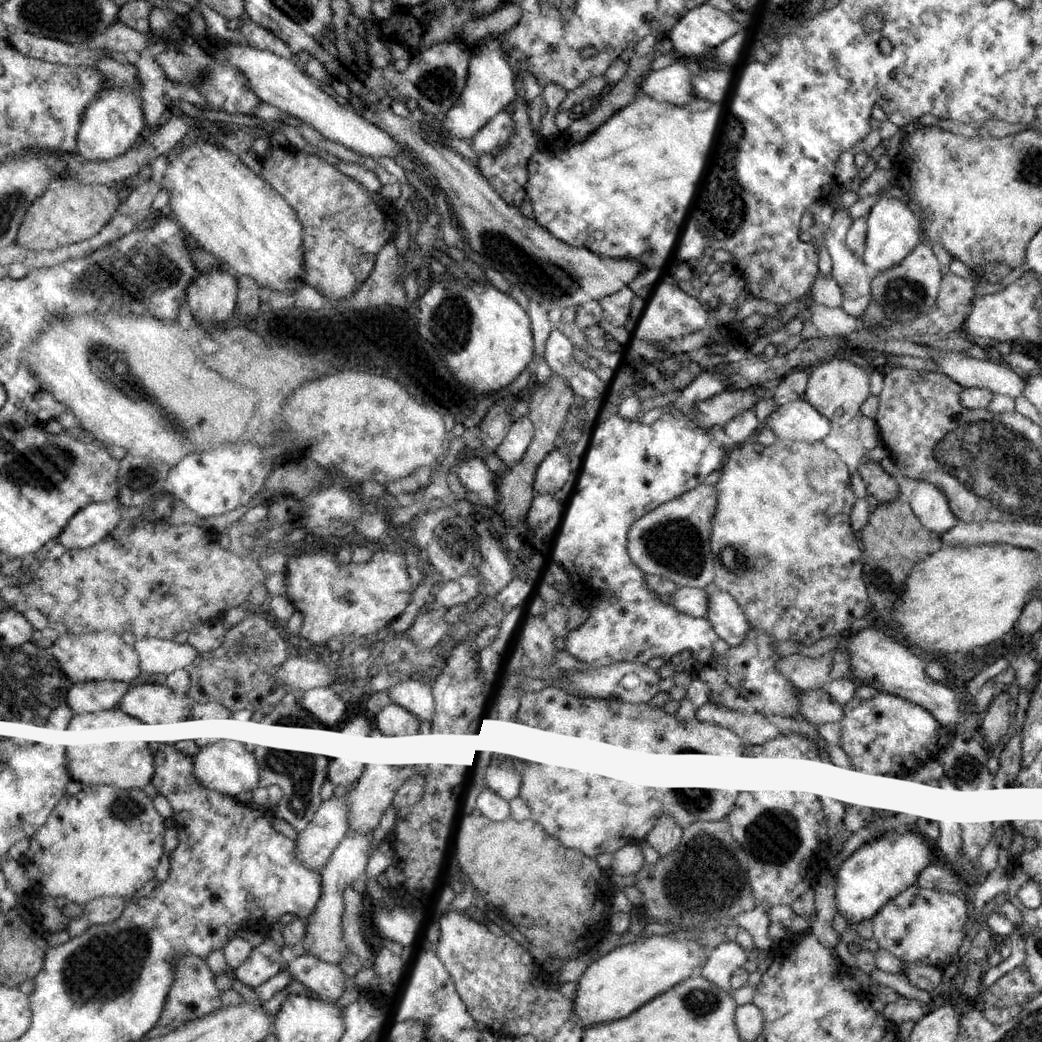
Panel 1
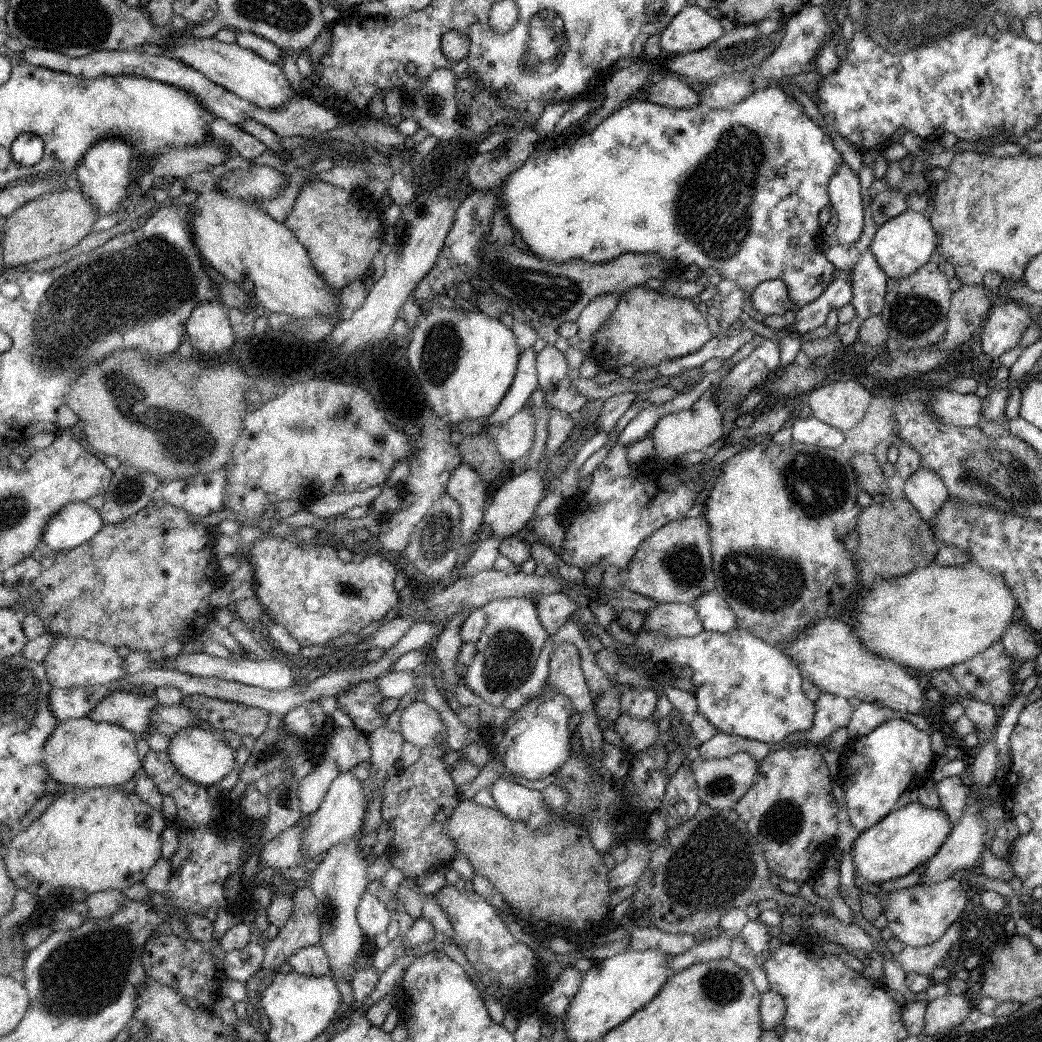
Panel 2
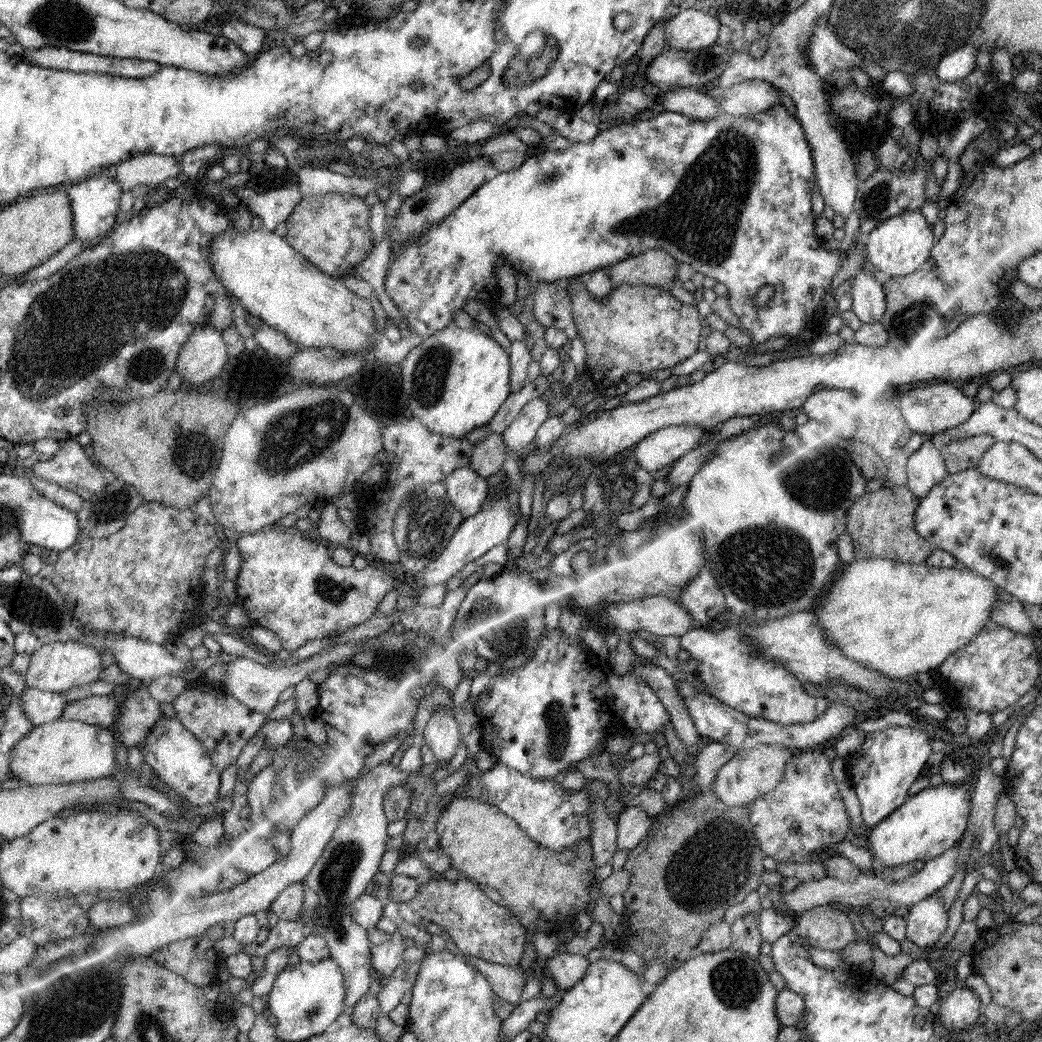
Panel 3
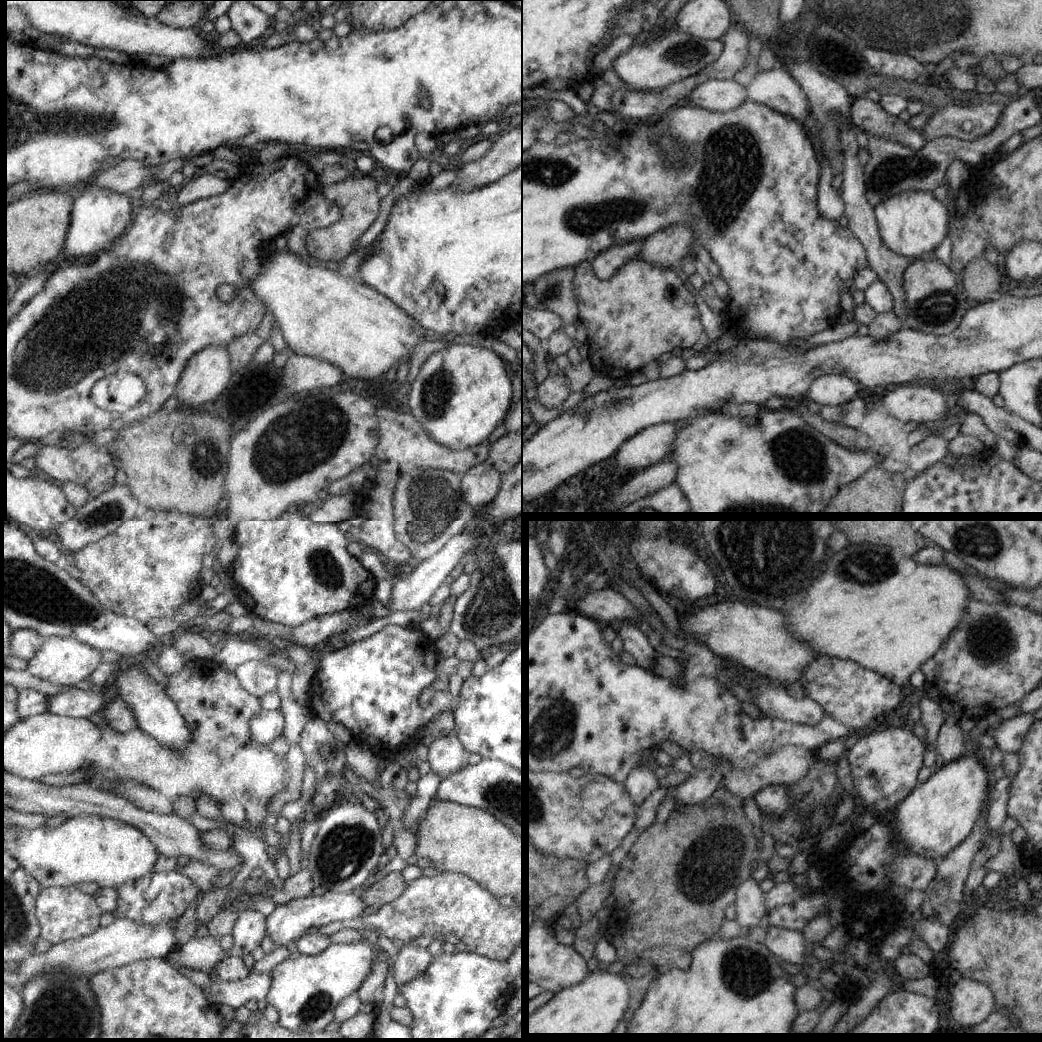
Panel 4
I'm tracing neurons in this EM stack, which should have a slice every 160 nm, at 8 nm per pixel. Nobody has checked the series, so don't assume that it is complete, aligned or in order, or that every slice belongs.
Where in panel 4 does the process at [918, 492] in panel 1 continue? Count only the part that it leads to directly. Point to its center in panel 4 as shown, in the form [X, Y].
[929, 450]

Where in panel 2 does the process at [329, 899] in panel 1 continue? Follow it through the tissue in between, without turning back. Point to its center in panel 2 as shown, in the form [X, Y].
[303, 930]

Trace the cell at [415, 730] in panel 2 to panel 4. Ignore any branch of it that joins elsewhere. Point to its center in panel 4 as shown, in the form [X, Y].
[446, 755]

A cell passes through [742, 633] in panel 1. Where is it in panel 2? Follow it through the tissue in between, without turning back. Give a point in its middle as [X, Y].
[716, 616]

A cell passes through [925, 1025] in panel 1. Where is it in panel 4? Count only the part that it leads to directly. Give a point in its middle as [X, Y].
[971, 1003]

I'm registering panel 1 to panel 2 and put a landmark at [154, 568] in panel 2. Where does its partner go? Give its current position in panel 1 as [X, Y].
[159, 564]

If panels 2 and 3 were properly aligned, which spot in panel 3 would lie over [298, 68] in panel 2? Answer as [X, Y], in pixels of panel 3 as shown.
[293, 71]

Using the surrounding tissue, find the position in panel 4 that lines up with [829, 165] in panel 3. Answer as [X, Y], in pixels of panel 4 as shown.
[835, 152]

